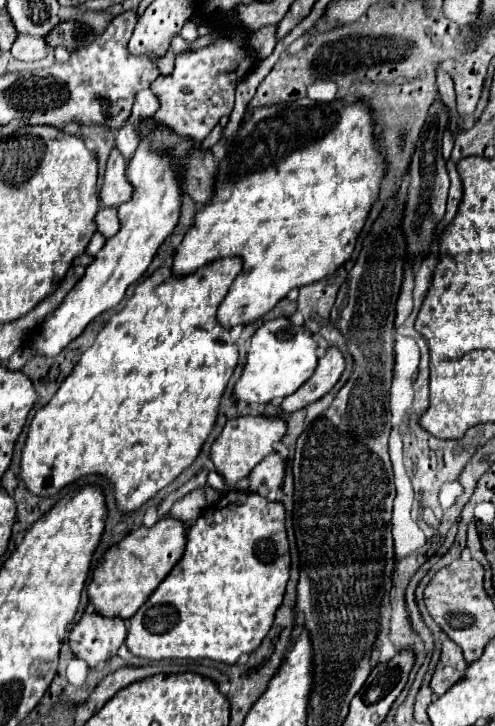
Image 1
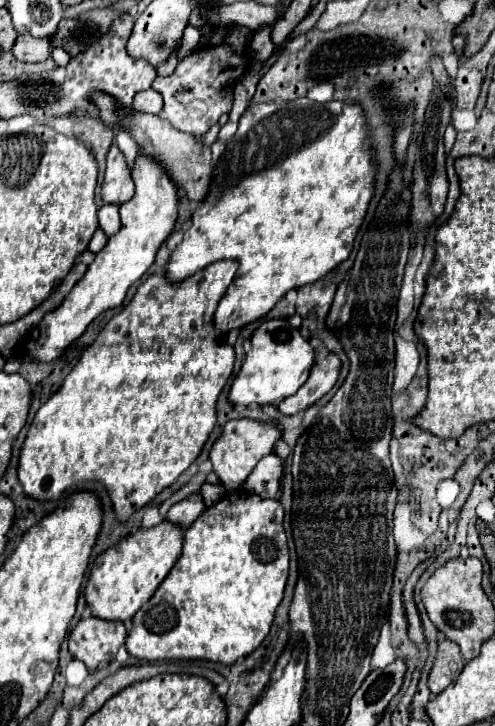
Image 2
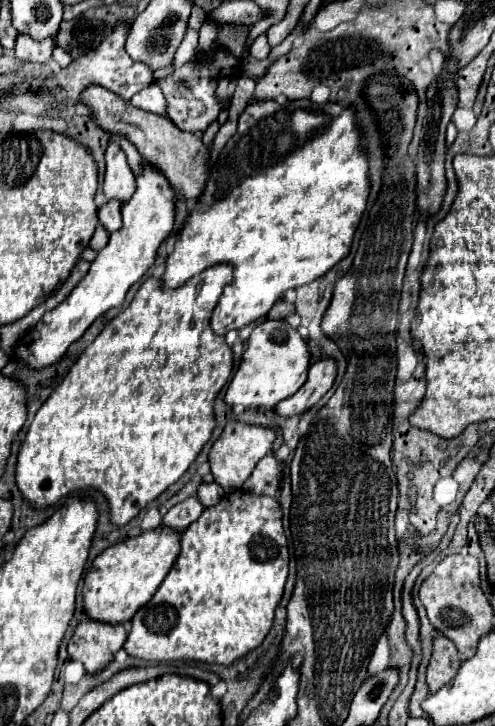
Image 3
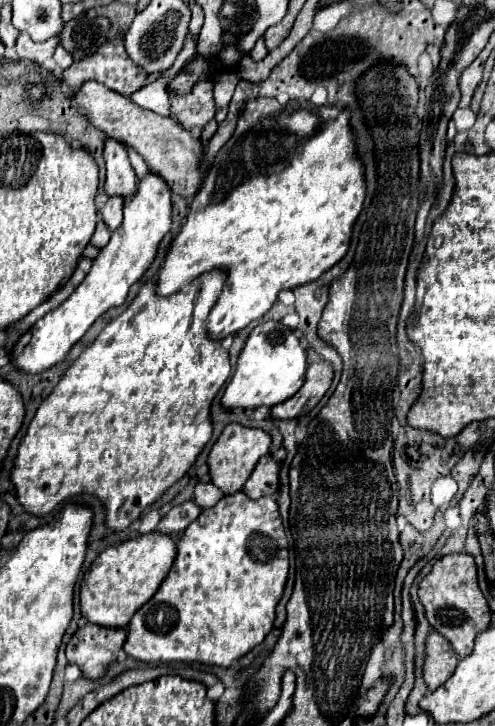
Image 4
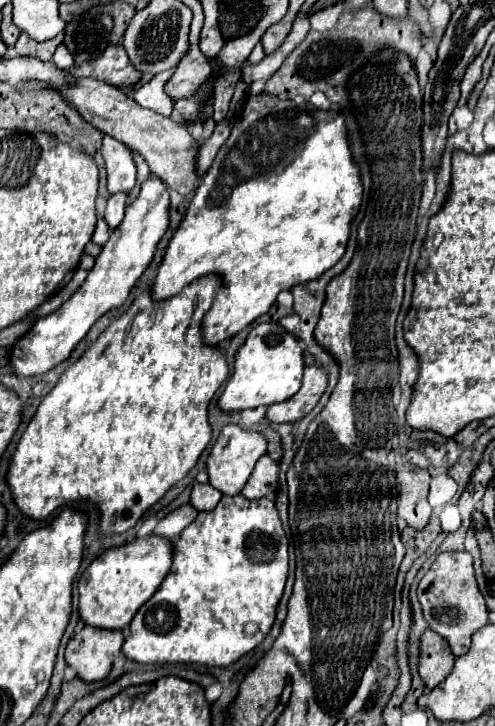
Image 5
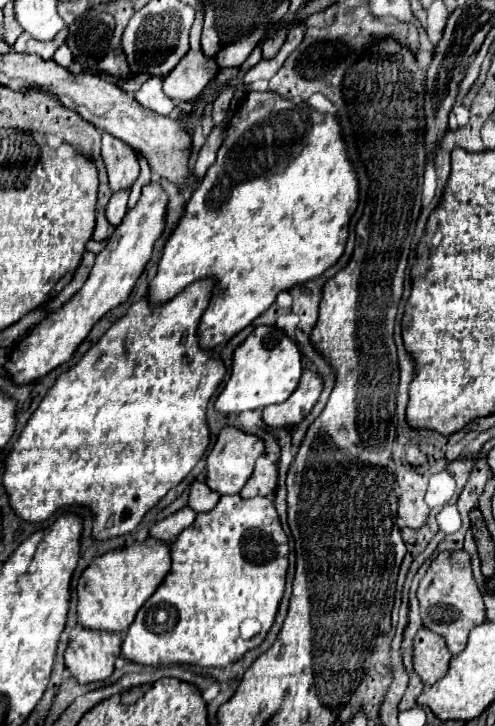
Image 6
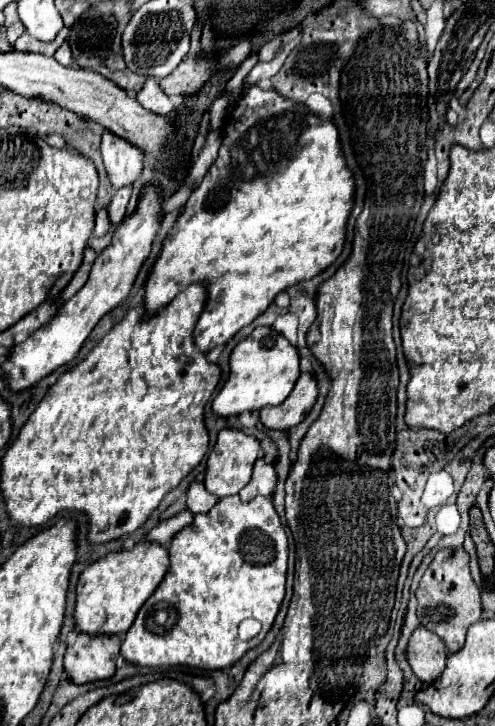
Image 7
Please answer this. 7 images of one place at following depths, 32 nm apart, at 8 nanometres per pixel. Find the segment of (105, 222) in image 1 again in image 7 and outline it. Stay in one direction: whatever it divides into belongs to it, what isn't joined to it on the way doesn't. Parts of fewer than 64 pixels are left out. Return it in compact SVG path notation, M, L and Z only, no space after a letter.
M132 184L116 190L116 194L114 194L114 198L112 198L110 206L108 206L108 214L110 214L110 222L112 224L120 224L122 222L126 206L130 202L130 196L132 196Z

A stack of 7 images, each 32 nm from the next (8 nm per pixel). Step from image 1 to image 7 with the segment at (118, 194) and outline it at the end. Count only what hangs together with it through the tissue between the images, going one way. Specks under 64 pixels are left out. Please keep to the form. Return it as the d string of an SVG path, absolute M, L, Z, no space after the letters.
M104 130L104 134L102 134L102 160L104 160L104 166L106 166L106 172L108 172L108 178L110 178L112 186L122 188L124 184L132 184L142 174L144 150L134 146L132 142L112 134L110 130Z

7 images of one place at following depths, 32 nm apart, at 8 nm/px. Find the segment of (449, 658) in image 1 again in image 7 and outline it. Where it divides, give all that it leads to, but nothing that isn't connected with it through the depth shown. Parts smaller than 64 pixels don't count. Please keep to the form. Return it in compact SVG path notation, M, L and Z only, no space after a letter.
M418 626L412 632L406 648L406 658L412 672L422 682L428 684L436 680L436 676L440 676L440 672L444 670L446 656L448 656L448 650L444 648L444 642L436 634L428 632L422 626Z

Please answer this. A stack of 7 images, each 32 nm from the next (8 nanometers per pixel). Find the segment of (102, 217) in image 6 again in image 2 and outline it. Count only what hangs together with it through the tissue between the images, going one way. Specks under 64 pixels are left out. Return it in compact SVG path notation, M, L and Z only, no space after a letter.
M98 228L96 232L94 232L94 236L92 236L92 240L90 240L90 246L88 246L88 250L90 252L100 252L104 246L106 246L106 240L108 240L108 236L104 234L104 230L102 228Z

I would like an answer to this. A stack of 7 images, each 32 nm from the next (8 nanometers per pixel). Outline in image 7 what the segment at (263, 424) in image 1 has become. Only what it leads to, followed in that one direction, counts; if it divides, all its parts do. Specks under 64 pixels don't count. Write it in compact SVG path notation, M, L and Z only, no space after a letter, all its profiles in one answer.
M224 428L218 434L218 440L216 440L212 452L208 454L208 466L206 466L206 476L204 476L206 490L210 494L216 494L218 498L238 494L248 484L250 474L252 474L252 464L256 462L258 454L260 454L260 444L254 436L248 436L240 430Z

